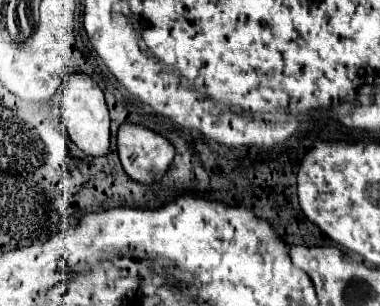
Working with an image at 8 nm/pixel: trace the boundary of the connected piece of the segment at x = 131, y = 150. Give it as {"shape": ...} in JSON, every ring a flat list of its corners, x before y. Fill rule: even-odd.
{"shape":[[124,123,118,129,118,155,124,171,134,181,152,183,168,171,174,159,174,147,148,127]]}

